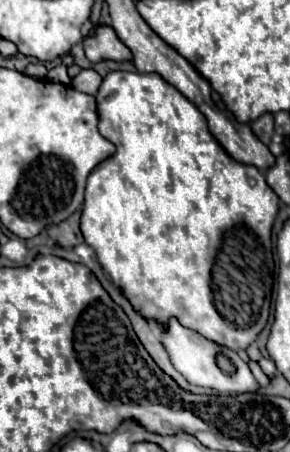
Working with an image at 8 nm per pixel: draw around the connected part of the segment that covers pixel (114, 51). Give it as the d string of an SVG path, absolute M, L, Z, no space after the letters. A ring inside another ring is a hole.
M100 27L94 37L84 41L84 51L90 61L126 61L132 59L130 49L116 37L112 27Z

